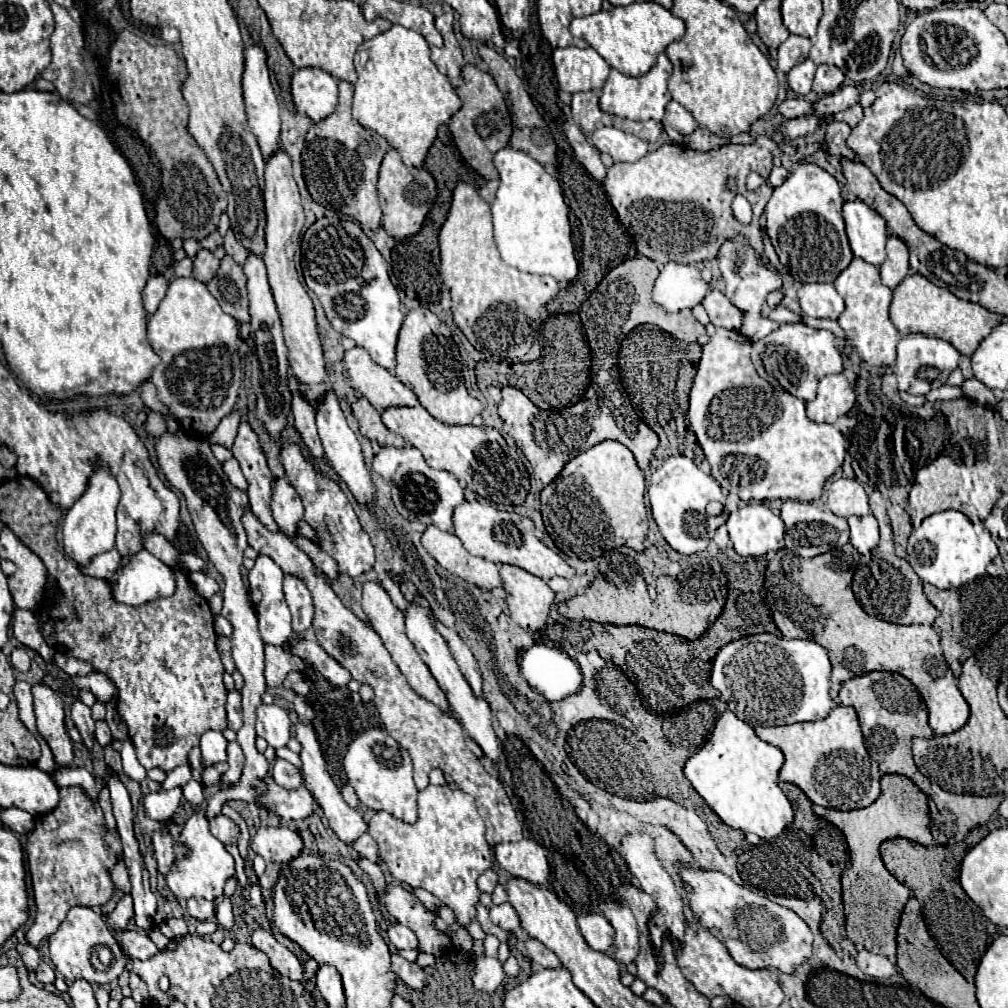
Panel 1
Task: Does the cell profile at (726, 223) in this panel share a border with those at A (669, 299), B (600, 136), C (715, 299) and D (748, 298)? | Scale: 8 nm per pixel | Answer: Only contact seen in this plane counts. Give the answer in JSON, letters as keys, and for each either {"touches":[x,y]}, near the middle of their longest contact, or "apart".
{"A":{"touches":[680,262]},"B":{"touches":[635,161]},"C":"apart","D":{"touches":[749,244]}}

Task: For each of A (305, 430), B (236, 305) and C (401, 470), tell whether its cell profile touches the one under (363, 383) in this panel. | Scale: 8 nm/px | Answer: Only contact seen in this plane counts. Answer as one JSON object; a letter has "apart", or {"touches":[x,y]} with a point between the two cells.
{"A":"apart","B":"apart","C":"apart"}

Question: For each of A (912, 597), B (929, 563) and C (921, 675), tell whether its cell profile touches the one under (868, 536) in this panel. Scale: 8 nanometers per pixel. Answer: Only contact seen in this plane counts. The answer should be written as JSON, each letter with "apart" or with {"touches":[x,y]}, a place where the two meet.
{"A":{"touches":[878,529]},"B":"apart","C":{"touches":[854,547]}}

